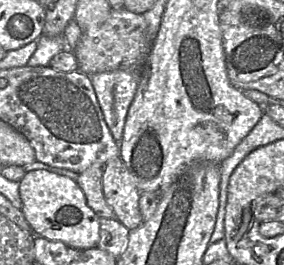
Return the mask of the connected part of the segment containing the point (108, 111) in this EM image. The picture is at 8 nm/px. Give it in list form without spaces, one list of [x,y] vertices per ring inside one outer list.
[[[140,69],[115,70],[89,76],[110,132],[115,141],[120,142],[127,113],[136,94]]]

